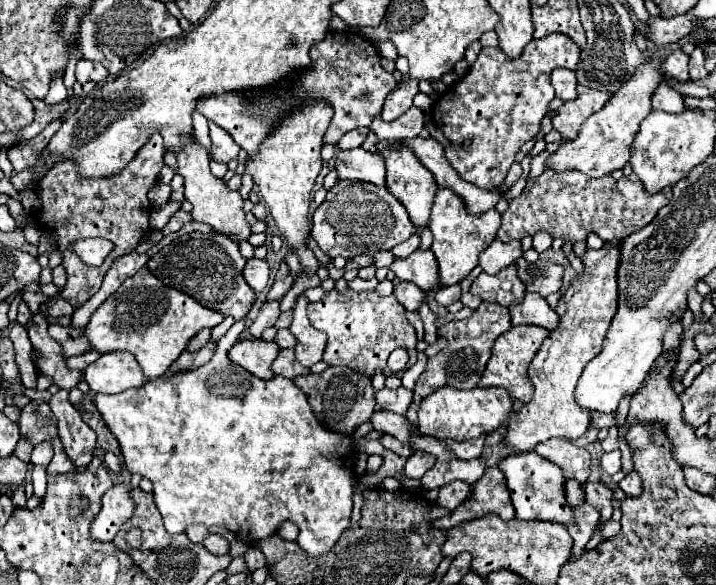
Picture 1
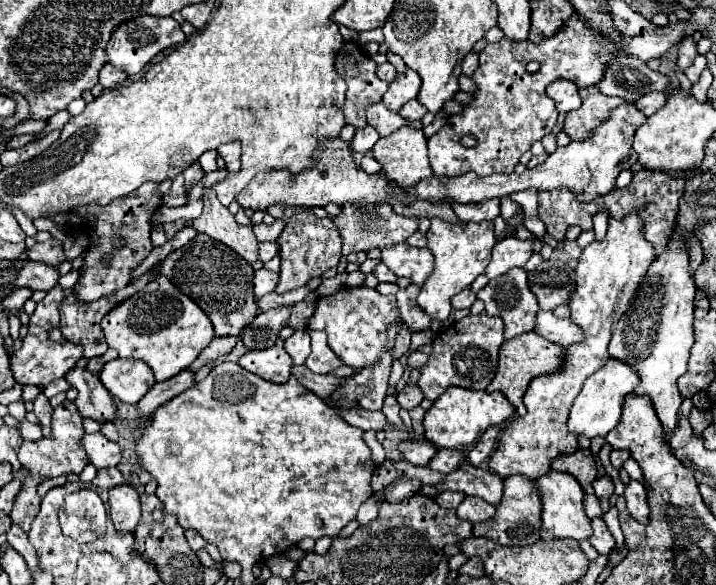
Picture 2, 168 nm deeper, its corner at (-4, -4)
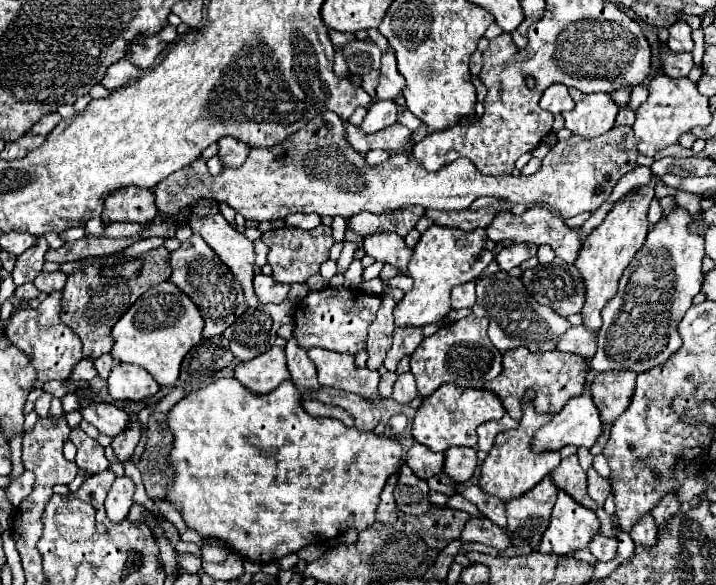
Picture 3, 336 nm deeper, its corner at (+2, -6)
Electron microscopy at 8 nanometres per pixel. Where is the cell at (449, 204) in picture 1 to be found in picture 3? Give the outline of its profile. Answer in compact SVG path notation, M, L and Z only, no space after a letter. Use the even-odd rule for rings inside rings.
M432 224L414 248L412 262L408 264L408 276L414 280L414 288L394 308L396 326L424 326L440 322L450 312L450 290L458 284L476 280L478 274L492 262L492 252L486 248L484 228L464 232Z

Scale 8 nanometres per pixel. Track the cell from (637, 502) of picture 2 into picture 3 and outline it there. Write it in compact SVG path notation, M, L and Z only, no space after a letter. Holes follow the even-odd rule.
M642 514L640 520L632 526L630 536L636 544L652 546L656 542L656 522L654 522L652 514Z

